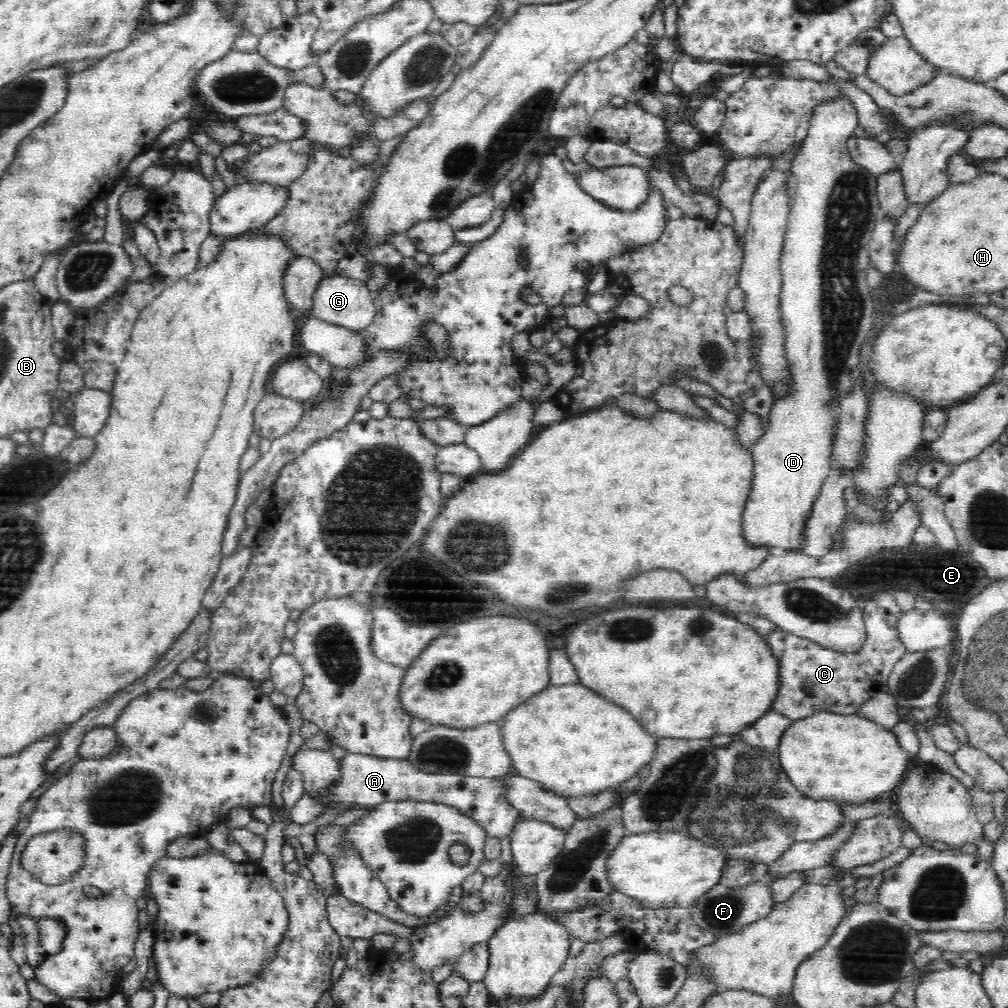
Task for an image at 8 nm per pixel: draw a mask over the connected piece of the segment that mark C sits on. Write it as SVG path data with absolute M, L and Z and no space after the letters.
M892 592L874 594L863 609L867 640L856 654L822 648L784 629L766 635L766 642L780 665L780 690L773 702L773 710L790 721L817 713L856 714L870 697L886 688L894 665L906 653L897 629L901 613Z

